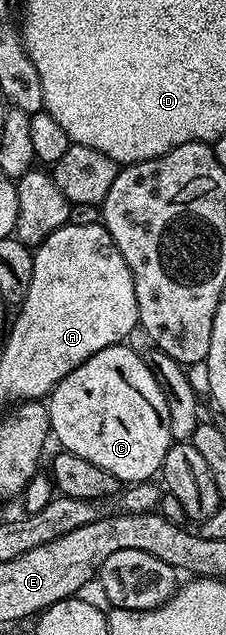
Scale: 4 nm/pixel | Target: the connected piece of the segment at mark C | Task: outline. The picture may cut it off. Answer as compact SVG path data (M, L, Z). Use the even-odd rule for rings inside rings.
M120 343L97 351L81 367L69 371L65 379L55 384L45 404L51 424L51 437L59 440L58 448L81 459L89 459L101 471L109 471L121 483L151 481L162 470L165 455L171 450L173 438L169 427L169 407L165 395L153 379L153 371L145 367L142 356L130 349L130 344Z

